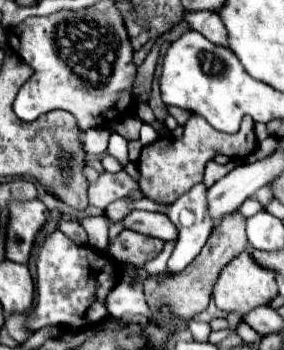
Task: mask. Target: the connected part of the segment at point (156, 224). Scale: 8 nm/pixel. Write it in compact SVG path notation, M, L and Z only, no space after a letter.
M132 210L124 220L122 220L124 228L146 234L146 236L154 236L160 238L164 242L172 242L178 240L178 232L174 230L174 224L170 222L170 218L166 218L166 214L162 212L146 212L146 210Z

